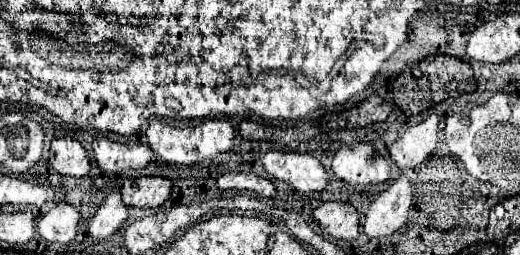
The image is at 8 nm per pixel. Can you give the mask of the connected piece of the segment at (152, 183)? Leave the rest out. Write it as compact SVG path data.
M161 176L125 178L121 190L125 206L135 206L135 208L161 206L165 200L169 200L169 192L171 192L171 180Z

